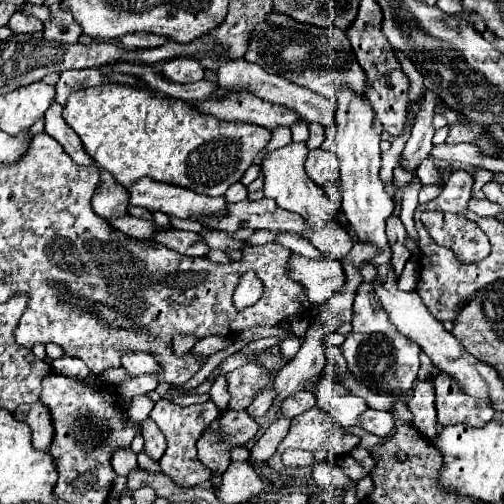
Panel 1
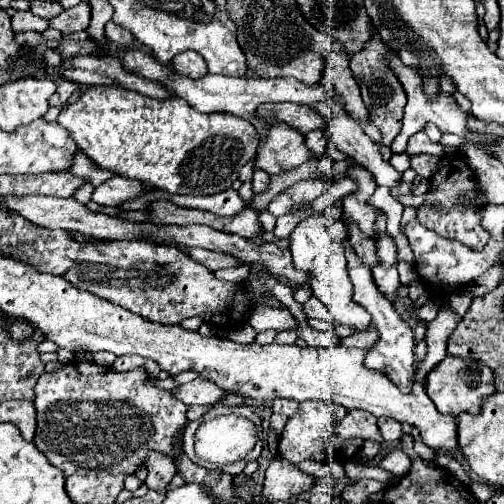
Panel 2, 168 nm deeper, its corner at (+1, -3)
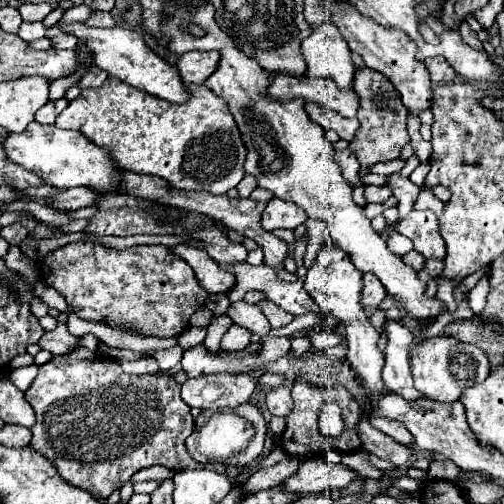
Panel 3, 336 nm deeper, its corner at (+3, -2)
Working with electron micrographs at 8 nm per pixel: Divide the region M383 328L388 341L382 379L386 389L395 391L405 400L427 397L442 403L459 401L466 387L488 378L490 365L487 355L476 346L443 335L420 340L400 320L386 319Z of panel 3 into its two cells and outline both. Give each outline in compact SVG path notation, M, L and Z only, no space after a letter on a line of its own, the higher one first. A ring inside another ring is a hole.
M386 319L383 328L388 339L382 369L386 389L395 391L408 401L424 397L424 394L415 389L411 371L411 351L420 338L415 338L413 332L400 320Z
M442 335L429 340L419 339L411 351L411 371L415 389L424 397L450 403L459 401L466 387L486 381L490 365L487 355L480 348Z

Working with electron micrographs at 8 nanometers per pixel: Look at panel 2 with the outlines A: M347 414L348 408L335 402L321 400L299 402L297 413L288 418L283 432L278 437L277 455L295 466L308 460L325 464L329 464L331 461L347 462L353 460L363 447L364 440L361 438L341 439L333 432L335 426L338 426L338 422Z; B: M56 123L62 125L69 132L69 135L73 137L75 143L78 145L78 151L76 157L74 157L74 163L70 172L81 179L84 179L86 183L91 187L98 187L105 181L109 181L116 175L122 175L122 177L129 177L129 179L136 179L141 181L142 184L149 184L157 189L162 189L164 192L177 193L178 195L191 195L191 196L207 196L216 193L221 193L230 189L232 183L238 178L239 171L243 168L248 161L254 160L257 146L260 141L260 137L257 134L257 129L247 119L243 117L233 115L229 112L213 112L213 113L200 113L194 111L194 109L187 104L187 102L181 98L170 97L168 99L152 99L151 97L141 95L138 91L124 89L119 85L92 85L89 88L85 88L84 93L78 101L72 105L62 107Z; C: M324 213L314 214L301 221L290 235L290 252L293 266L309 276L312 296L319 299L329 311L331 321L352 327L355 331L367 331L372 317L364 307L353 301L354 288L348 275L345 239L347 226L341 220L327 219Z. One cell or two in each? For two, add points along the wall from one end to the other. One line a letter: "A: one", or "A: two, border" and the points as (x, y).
A: one
B: two, border (78, 150), (86, 154), (99, 166), (116, 174)
C: one

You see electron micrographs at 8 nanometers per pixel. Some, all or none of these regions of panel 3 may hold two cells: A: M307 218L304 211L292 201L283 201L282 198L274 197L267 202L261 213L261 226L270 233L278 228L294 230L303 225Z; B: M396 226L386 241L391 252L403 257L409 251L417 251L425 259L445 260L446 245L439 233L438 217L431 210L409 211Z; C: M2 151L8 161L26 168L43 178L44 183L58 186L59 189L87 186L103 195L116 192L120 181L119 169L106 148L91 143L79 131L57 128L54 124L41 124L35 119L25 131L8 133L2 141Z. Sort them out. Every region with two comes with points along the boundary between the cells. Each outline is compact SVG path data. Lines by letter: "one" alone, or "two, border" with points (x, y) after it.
A: one
B: two, border (395, 231), (399, 231), (406, 236), (411, 241), (414, 250)
C: one

